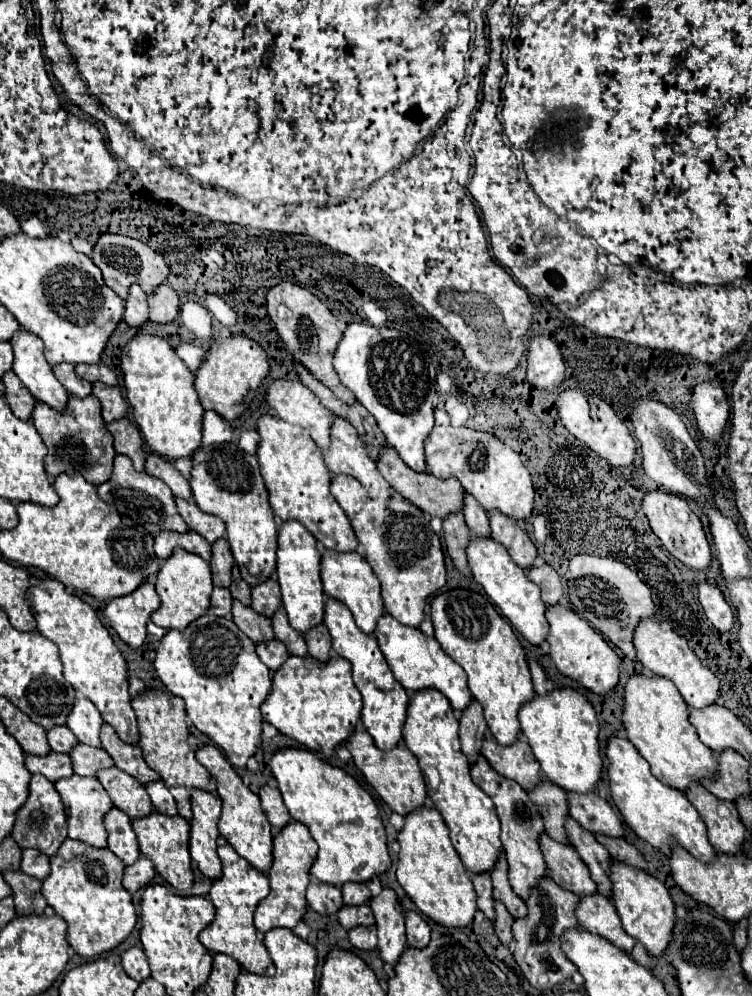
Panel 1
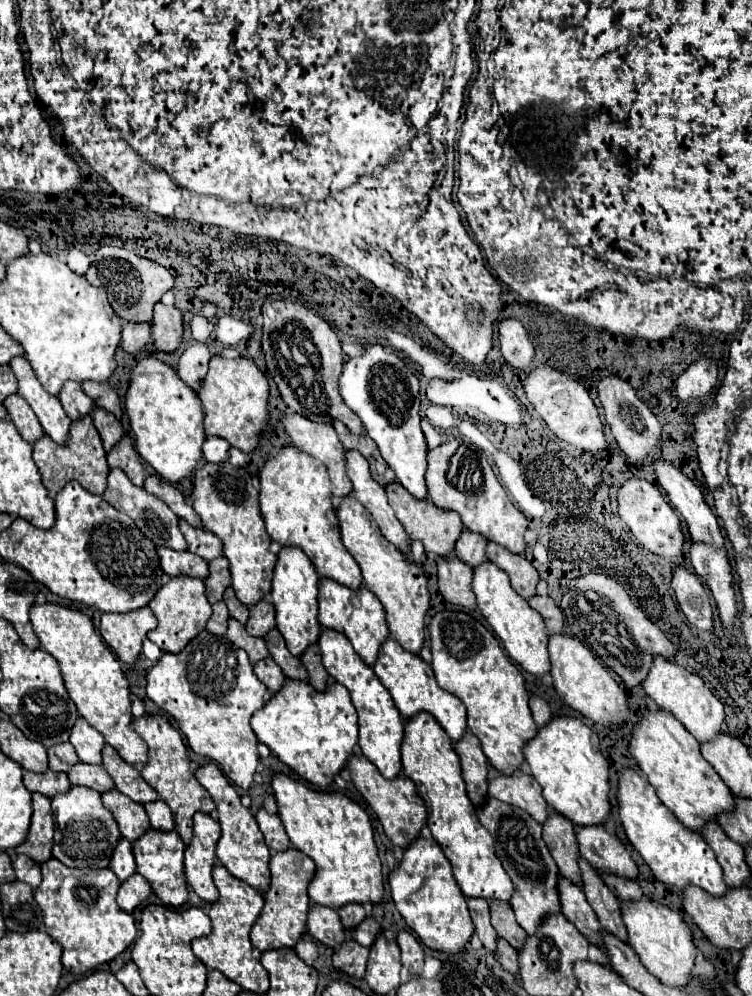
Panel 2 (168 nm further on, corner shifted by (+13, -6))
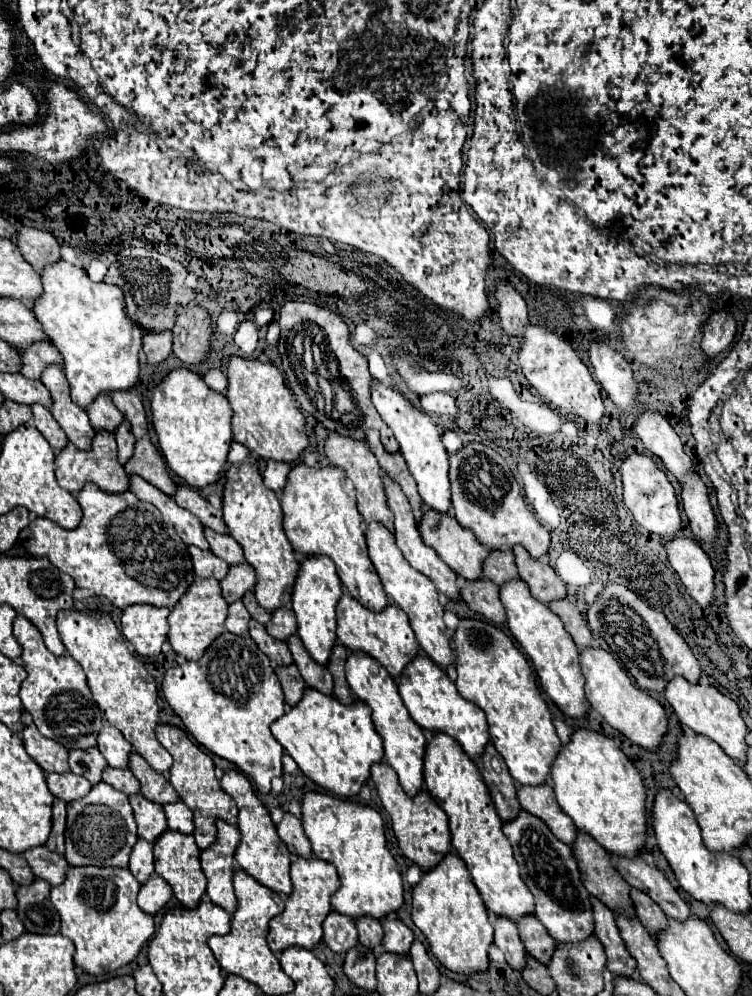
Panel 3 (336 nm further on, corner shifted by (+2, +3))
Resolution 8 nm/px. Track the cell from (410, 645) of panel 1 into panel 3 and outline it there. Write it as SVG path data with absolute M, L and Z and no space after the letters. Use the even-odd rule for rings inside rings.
M416 656L404 670L404 674L398 680L398 690L400 696L404 700L404 706L408 708L412 720L430 732L442 732L452 736L462 750L472 758L480 758L484 754L486 744L490 742L490 732L488 732L488 722L482 714L482 710L478 710L478 706L474 706L472 702L466 702L454 682L446 676L446 672L434 664L428 656Z

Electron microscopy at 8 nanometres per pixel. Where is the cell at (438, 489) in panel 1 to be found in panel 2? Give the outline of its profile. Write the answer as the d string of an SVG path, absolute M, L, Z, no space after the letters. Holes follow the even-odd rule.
M397 481L385 485L385 493L389 497L389 505L393 507L397 519L401 521L401 525L405 527L405 531L413 537L423 541L425 551L427 553L435 553L435 555L449 555L455 547L455 541L459 537L459 531L463 529L461 517L455 511L449 509L439 509L435 507L431 501L427 499L413 499L411 493L407 489L403 489Z

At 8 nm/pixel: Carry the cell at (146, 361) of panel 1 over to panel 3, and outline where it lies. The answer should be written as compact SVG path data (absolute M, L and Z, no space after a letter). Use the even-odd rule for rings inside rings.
M176 368L154 388L152 416L160 450L178 478L182 478L190 488L200 490L208 484L220 482L226 470L230 444L234 442L230 428L232 408L224 394L210 390L196 372Z

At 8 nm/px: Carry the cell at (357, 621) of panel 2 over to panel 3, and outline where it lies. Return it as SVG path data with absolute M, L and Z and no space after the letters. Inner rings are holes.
M344 596L338 602L338 640L350 650L350 652L364 652L378 660L392 678L400 678L402 670L420 654L420 644L410 628L408 616L398 606L388 606L384 612L374 614L366 610L360 602L348 596Z

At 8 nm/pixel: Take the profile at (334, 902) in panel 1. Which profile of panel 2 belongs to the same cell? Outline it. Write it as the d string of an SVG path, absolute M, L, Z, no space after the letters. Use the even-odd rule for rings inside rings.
M313 905L307 913L307 931L329 947L337 947L345 939L345 927L335 909Z

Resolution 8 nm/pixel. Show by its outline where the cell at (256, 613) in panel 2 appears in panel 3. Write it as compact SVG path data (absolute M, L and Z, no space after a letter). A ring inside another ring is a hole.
M278 608L272 612L272 620L266 624L266 630L276 640L288 642L290 636L296 636L296 616L288 608Z

